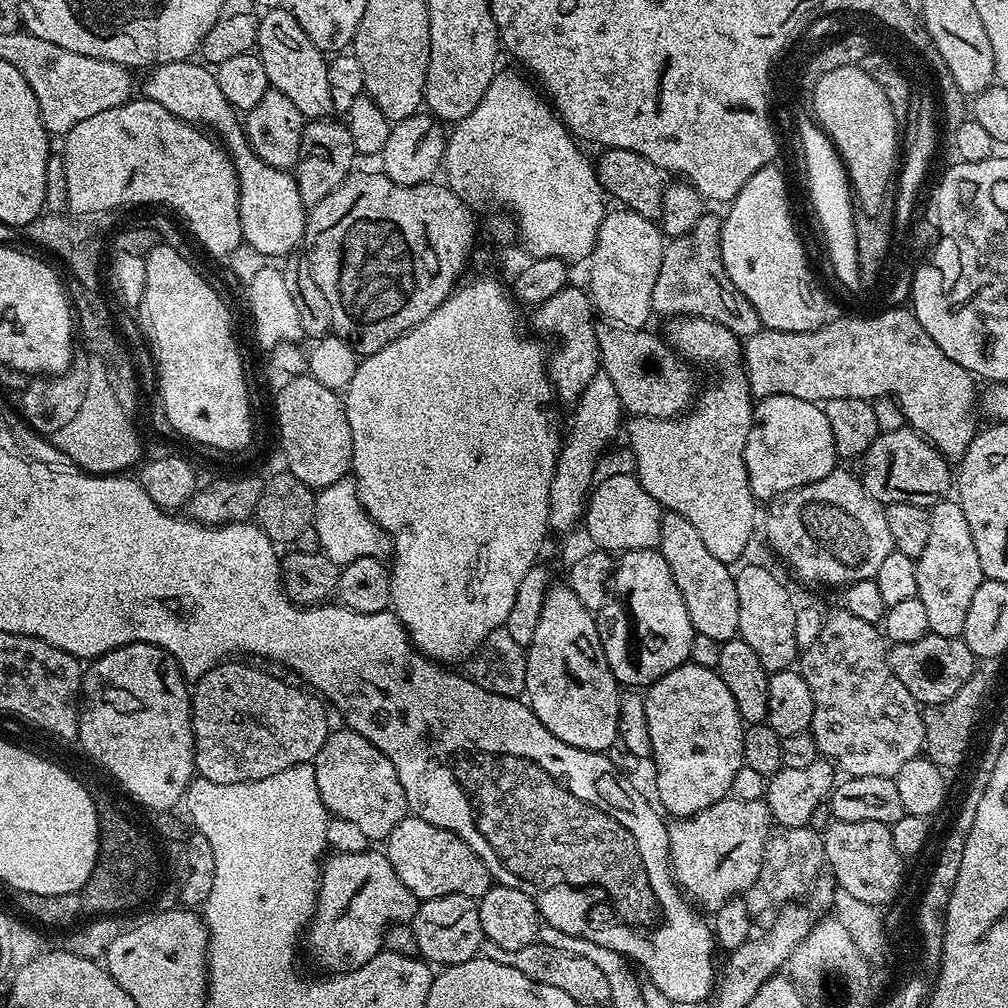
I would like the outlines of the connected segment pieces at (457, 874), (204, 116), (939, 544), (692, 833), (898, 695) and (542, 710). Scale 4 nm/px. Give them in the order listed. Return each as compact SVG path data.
M411 814L390 830L386 855L390 866L394 866L394 874L402 878L402 886L406 886L406 890L420 902L450 894L479 898L486 895L494 883L482 858L478 858L462 838Z
M189 58L155 65L144 80L143 95L158 102L158 106L166 106L170 114L182 118L187 124L211 130L219 137L231 159L232 167L236 169L240 187L238 214L242 222L243 243L260 251L265 258L284 256L287 252L294 251L296 244L298 248L304 238L306 206L298 194L296 177L291 171L262 162L262 158L254 154L248 145L248 135L244 133L241 117L230 106L230 102L226 102L226 94L218 90L215 71L203 63L195 64L196 62Z
M945 498L928 508L930 514L930 535L926 538L926 550L915 557L918 574L918 590L916 596L926 609L930 621L930 633L933 636L963 637L966 626L966 614L970 611L970 601L974 598L978 586L982 586L982 562L978 562L978 550L974 550L974 538L970 538L970 525L966 523L966 514L962 514L962 506L955 499Z
M725 798L698 810L692 816L676 818L668 824L668 859L672 861L672 875L685 896L701 909L719 910L729 900L735 900L748 887L755 885L762 870L762 850L766 850L766 838L771 834L774 821L768 809L767 799L742 802Z
M842 606L837 607L837 612L829 611L824 618L822 634L818 634L814 646L799 653L798 671L802 678L806 678L806 686L810 686L810 694L814 698L814 718L810 731L816 751L839 771L841 768L845 777L894 778L898 770L906 766L906 762L917 759L924 752L924 713L910 690L906 690L906 686L894 678L886 640L877 625L854 618L854 614Z
M553 583L545 591L542 602L542 614L538 618L538 626L534 630L534 638L526 646L528 661L526 662L526 686L524 696L532 709L532 713L562 742L570 746L578 746L578 750L587 752L609 751L611 744L618 740L618 710L622 686L614 678L608 665L608 654L600 641L600 625L597 617L574 594L567 583Z

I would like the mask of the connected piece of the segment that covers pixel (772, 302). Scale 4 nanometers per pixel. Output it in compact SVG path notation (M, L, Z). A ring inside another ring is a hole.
M776 166L758 170L746 186L727 205L728 217L720 225L720 257L726 274L734 286L754 306L761 325L783 332L813 332L825 323L824 292L816 285L816 276L808 265L800 232L792 221L792 208L788 205L788 184Z

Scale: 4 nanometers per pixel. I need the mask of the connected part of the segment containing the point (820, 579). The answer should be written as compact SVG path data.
M843 470L826 474L818 482L794 489L771 505L764 528L772 548L792 567L792 572L804 584L840 584L847 586L859 580L870 580L878 574L886 554L894 551L890 529L886 527L885 505L878 503L862 486L859 475Z

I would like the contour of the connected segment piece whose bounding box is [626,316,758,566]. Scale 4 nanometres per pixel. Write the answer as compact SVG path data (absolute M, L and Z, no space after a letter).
M682 316L671 321L666 340L683 359L693 365L705 364L710 371L716 372L716 381L708 389L695 397L694 403L687 414L681 414L670 420L662 418L646 418L632 416L627 421L627 447L632 449L636 459L634 473L641 486L661 506L661 509L682 514L690 526L698 533L698 538L706 545L706 550L718 558L718 562L729 566L748 548L752 540L752 527L756 524L756 507L758 501L752 495L750 482L746 474L746 438L752 425L754 397L748 389L748 376L744 373L742 363L742 340L726 326L710 322L697 316Z

